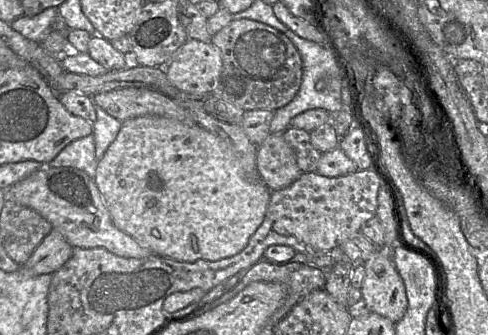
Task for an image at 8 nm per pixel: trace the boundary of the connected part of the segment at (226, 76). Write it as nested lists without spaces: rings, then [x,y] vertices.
[[[233,19],[211,39],[221,52],[222,72],[213,95],[243,110],[275,111],[298,93],[303,76],[301,56],[279,30],[254,20]]]

